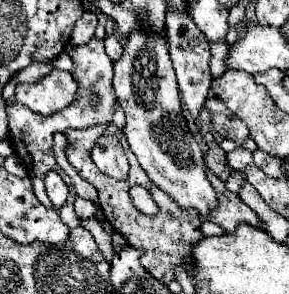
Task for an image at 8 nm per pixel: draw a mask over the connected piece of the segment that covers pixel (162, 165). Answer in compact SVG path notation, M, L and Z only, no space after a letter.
M134 31L124 45L122 57L114 63L112 83L118 105L126 113L124 135L154 187L168 193L180 207L196 209L202 217L208 219L210 211L218 209L218 197L206 177L208 165L204 161L204 153L194 135L188 131L186 119L182 115L180 91L166 39L160 35Z

